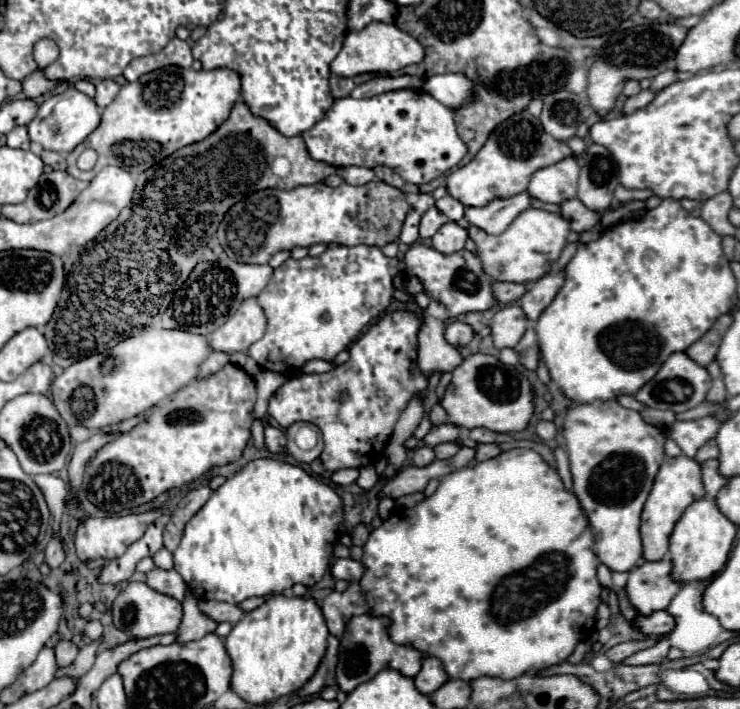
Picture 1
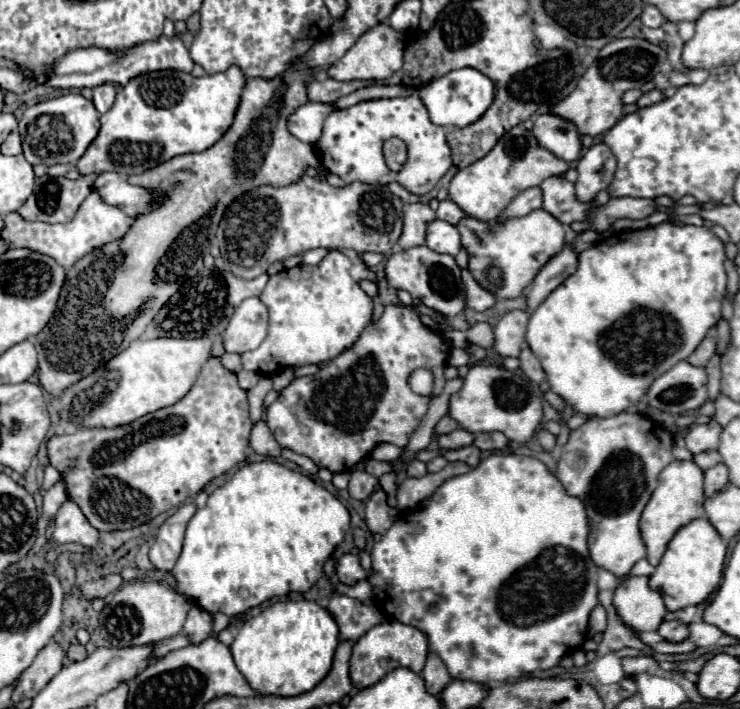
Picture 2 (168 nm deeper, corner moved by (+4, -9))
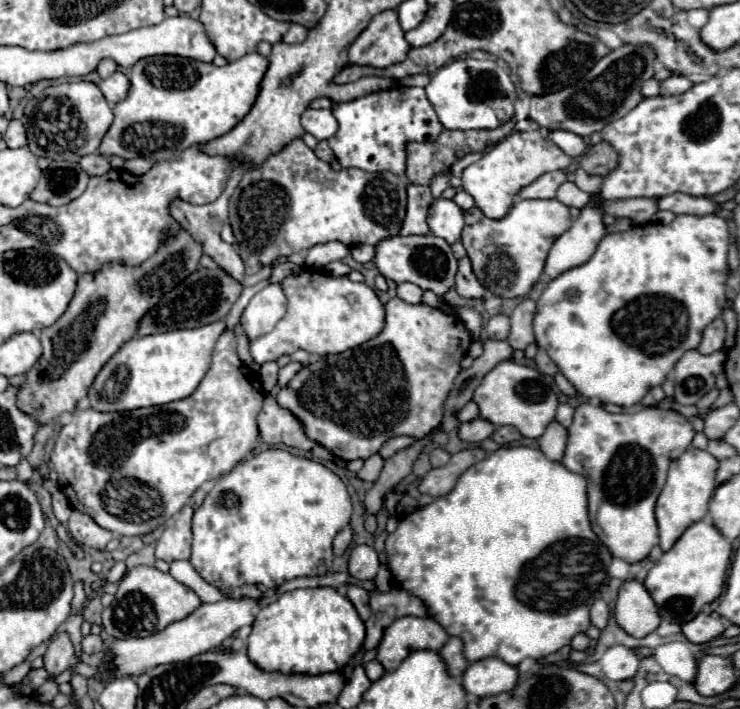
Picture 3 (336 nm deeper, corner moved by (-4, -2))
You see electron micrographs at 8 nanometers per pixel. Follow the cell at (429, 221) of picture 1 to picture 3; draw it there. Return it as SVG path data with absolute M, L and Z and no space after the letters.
M408 185L408 209L406 219L402 223L400 235L428 235L428 209L434 197L430 187L424 185Z

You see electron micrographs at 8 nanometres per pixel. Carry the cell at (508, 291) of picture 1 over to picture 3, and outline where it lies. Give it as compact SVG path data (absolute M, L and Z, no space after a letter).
M468 257L460 259L460 269L456 275L456 291L466 299L482 299L486 295L484 285L472 273L472 263Z

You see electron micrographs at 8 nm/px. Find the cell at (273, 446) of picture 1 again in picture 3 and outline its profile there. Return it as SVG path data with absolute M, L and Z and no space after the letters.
M266 395L264 407L258 413L258 431L266 445L286 445L294 449L310 451L316 443L310 441L296 417L286 409L280 409L274 397Z

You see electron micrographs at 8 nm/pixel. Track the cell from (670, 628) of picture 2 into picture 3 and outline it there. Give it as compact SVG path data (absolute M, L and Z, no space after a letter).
M698 613L692 621L682 625L682 633L692 643L706 643L716 635L720 635L722 631L724 631L724 623L720 621L720 617L706 615L706 613Z

